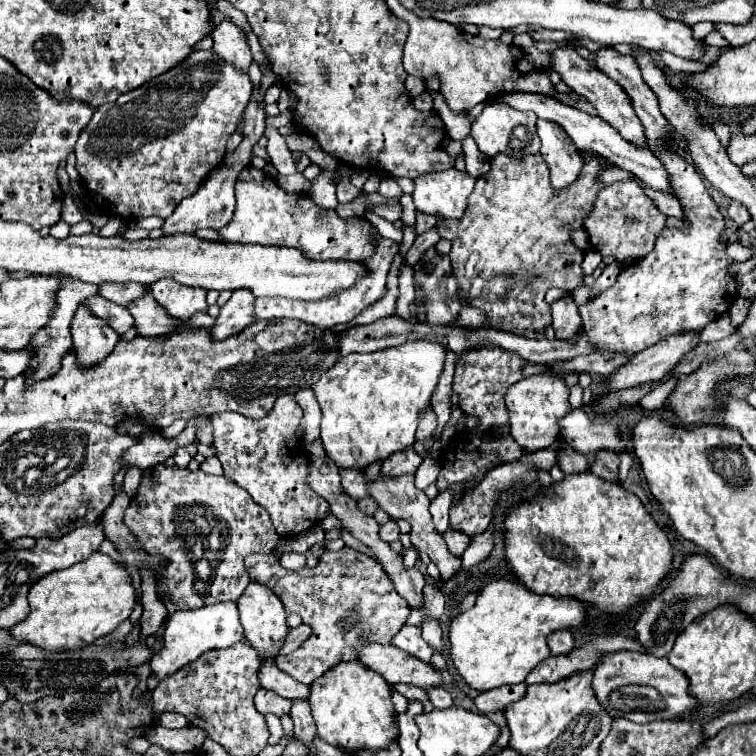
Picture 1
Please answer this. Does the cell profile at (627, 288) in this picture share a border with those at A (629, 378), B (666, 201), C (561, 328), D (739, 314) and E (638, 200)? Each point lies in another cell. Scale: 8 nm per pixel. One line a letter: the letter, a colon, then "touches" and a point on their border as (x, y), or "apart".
A: touches (666, 339)
B: touches (681, 206)
C: touches (580, 318)
D: touches (731, 304)
E: touches (652, 248)

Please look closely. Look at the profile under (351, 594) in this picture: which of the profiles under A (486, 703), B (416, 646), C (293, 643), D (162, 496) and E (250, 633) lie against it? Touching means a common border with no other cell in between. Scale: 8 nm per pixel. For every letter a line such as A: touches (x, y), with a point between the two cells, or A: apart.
A: apart
B: touches (395, 633)
C: touches (302, 642)
D: touches (250, 554)
E: touches (273, 592)

